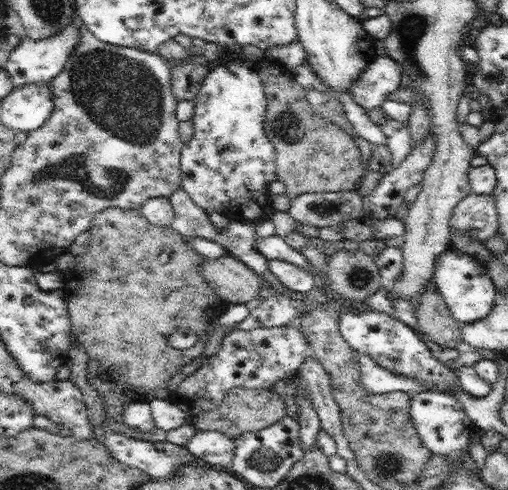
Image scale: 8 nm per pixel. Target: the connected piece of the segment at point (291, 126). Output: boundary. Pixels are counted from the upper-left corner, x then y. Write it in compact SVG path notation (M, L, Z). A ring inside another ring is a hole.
M263 60L259 66L259 79L267 102L264 134L275 148L277 180L285 185L283 195L293 201L311 192L357 191L369 170L363 167L354 138L341 126L325 121L315 112L306 91L283 67Z

